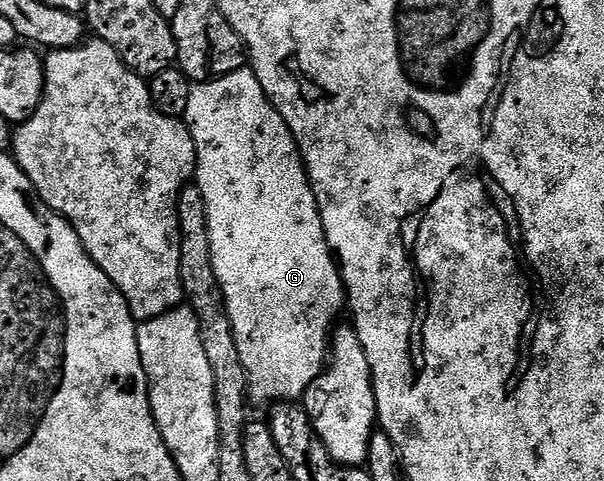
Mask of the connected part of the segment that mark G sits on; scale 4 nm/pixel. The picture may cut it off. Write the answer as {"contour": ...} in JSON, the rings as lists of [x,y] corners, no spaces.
{"contour":[[[252,68],[195,83],[182,121],[196,145],[194,182],[206,200],[214,276],[224,294],[242,368],[246,368],[249,395],[267,404],[303,399],[326,369],[336,317],[346,306],[344,279],[324,235],[304,157]]]}

